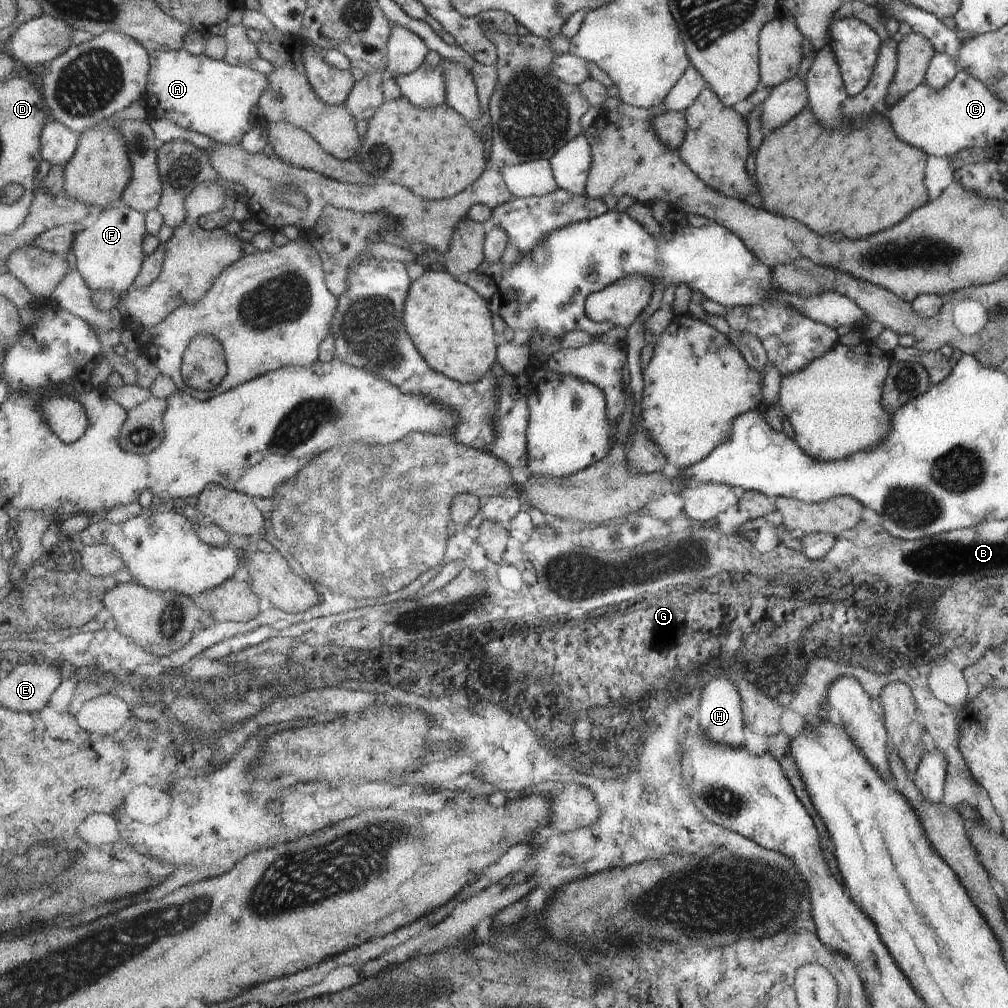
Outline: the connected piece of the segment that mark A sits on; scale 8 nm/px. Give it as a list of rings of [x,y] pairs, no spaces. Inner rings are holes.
[[[185,48],[150,52],[149,82],[144,99],[148,118],[167,119],[231,146],[241,145],[247,132],[253,130],[253,108],[269,88],[267,74],[245,65],[231,66],[207,55],[192,55]]]

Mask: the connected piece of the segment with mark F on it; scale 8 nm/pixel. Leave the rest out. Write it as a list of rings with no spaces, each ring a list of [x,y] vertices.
[[[118,203],[117,206],[104,210],[99,218],[81,231],[76,237],[73,254],[78,271],[83,275],[87,286],[93,292],[111,290],[123,297],[133,289],[135,280],[142,271],[146,254],[143,250],[147,238],[146,215],[131,206]]]

